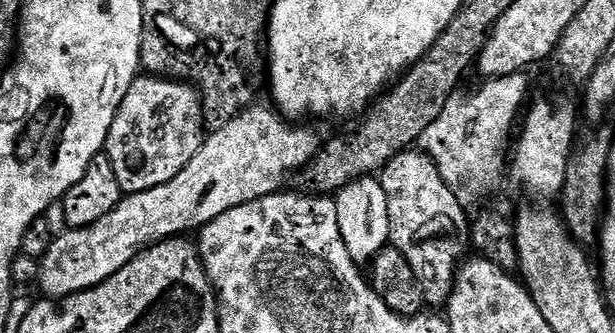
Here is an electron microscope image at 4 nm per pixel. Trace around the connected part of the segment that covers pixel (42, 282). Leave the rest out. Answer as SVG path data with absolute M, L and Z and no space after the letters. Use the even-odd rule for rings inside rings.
M252 105L242 112L233 121L229 121L223 127L212 130L210 134L203 140L203 148L197 153L197 157L193 157L193 161L189 161L189 165L185 165L185 169L181 169L181 173L177 173L177 177L173 177L173 181L165 181L165 185L157 185L157 189L149 189L141 193L133 193L132 195L124 194L120 198L118 205L109 213L105 213L105 217L101 217L97 221L87 224L85 227L77 227L74 229L67 229L62 234L56 234L51 241L51 247L45 252L39 264L39 277L37 280L37 287L44 291L44 296L50 297L55 301L62 301L69 295L75 295L79 291L88 291L91 287L95 287L98 283L104 283L109 277L113 277L113 273L117 273L125 265L129 265L129 261L133 261L135 256L140 251L146 251L148 247L164 240L174 239L176 237L186 236L186 231L192 233L198 232L205 225L212 223L217 217L221 217L221 213L229 213L229 209L237 209L242 203L249 201L257 201L266 195L276 194L280 190L279 187L283 182L288 182L289 177L294 176L295 172L300 171L303 166L311 158L313 158L321 146L321 138L315 131L310 131L309 128L303 127L307 125L296 125L294 122L288 121L279 114L278 110L272 109L270 106L259 107L260 105Z

